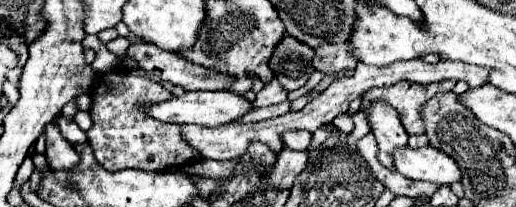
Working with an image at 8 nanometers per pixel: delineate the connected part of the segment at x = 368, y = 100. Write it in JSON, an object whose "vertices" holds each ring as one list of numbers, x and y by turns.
{"vertices":[[399,81,391,87,381,87,381,89,369,89,363,99,361,99,361,111,367,115,371,103,383,101,395,107,399,113,399,119,409,135,421,135,425,133,423,117,421,117,421,107,437,93,441,91,451,91,455,87,453,81,441,81,441,83,431,83,431,85,421,85,421,83,409,83,409,81]]}

